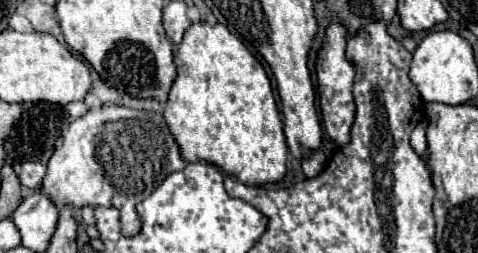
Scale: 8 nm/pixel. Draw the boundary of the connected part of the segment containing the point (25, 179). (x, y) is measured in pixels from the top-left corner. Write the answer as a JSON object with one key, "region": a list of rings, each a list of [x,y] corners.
{"region":[[[24,162],[20,170],[20,182],[28,190],[38,190],[46,176],[46,166],[40,162]]]}

